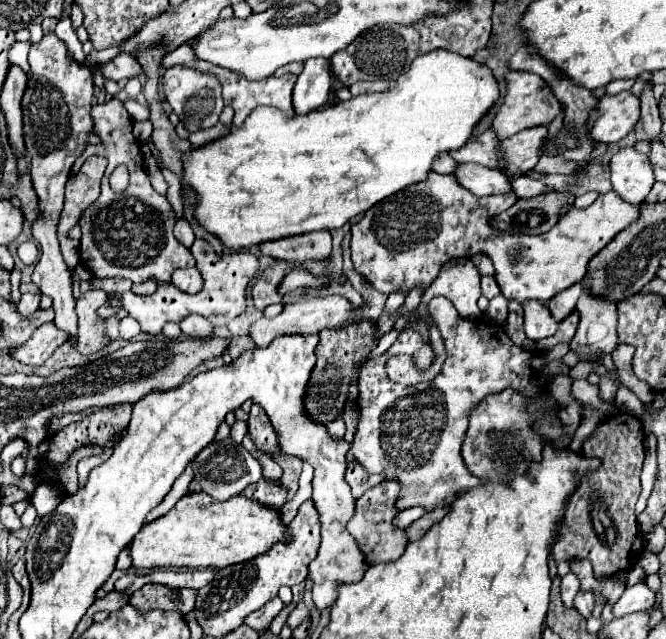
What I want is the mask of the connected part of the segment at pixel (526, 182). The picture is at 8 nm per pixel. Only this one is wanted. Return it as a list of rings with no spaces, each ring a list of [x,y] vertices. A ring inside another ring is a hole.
[[[518,176],[516,178],[516,196],[518,198],[530,198],[544,192],[546,184],[542,180],[534,180],[530,176]]]

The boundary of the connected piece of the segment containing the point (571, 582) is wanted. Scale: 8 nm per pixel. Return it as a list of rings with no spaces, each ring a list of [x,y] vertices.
[[[570,572],[562,578],[562,584],[560,584],[560,596],[562,596],[562,602],[566,608],[572,608],[572,600],[574,596],[578,594],[580,590],[580,584],[578,584],[578,578]]]

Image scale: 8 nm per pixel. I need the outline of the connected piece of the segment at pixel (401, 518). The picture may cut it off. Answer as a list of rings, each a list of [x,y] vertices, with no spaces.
[[[410,508],[410,510],[402,510],[402,512],[398,512],[396,514],[396,518],[392,520],[392,524],[396,526],[396,528],[406,528],[408,524],[412,524],[414,522],[414,518],[418,518],[418,516],[422,516],[424,514],[424,508]]]

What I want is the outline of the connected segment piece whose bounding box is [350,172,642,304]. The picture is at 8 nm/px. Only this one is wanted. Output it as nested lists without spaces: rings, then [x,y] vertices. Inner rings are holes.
[[[432,172],[424,182],[412,184],[378,202],[360,222],[350,226],[352,262],[368,282],[384,294],[390,294],[396,288],[428,288],[448,260],[470,258],[472,254],[482,252],[492,260],[501,293],[508,301],[516,300],[522,304],[528,298],[536,298],[548,302],[560,290],[584,278],[590,258],[620,230],[636,222],[642,206],[630,204],[614,192],[606,192],[588,208],[572,208],[546,234],[512,236],[492,230],[490,220],[512,206],[512,202],[516,202],[514,194],[478,198],[460,186],[454,174]],[[362,252],[374,254],[362,256]]]

